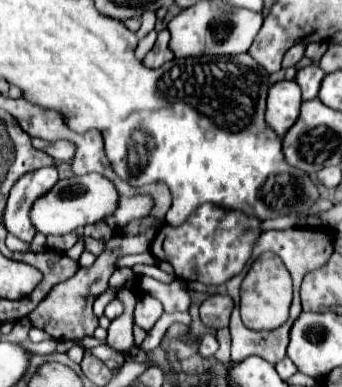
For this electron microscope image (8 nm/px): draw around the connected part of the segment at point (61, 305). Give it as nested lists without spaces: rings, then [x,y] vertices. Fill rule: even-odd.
[[[134,235],[134,237],[112,237],[106,247],[104,253],[98,255],[96,263],[90,269],[78,269],[74,277],[70,277],[68,281],[62,281],[58,285],[52,287],[52,291],[40,301],[40,305],[28,315],[34,327],[44,329],[48,335],[52,335],[58,341],[64,339],[82,339],[86,335],[92,335],[94,329],[98,327],[98,317],[94,317],[92,313],[92,303],[94,299],[108,289],[108,279],[114,273],[114,261],[120,255],[128,255],[128,253],[144,253],[150,249],[150,241],[144,239],[144,235]]]

